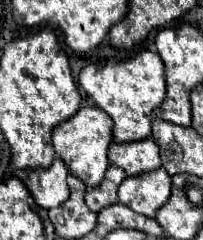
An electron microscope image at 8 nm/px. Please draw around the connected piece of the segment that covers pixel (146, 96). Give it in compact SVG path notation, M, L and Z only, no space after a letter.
M140 51L132 59L108 61L104 67L88 65L80 71L78 83L86 91L86 95L94 99L96 107L112 117L112 121L114 121L112 141L114 143L140 141L140 139L150 137L152 111L156 107L160 107L160 103L164 101L164 95L166 95L164 65L162 65L162 59L158 53Z

